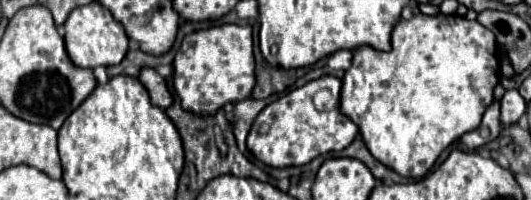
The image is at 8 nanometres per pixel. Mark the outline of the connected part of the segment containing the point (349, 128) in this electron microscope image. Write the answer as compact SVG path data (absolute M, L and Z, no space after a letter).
M323 75L315 81L305 83L299 89L289 91L287 95L279 97L271 105L267 105L257 119L247 137L249 151L271 167L289 167L289 165L305 165L317 155L325 155L329 151L345 149L357 135L357 125L343 115L339 109L331 111L317 111L313 105L313 95L319 89L329 89L335 99L339 99L341 81L333 75Z

